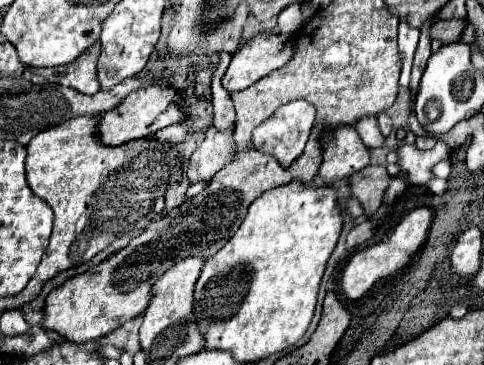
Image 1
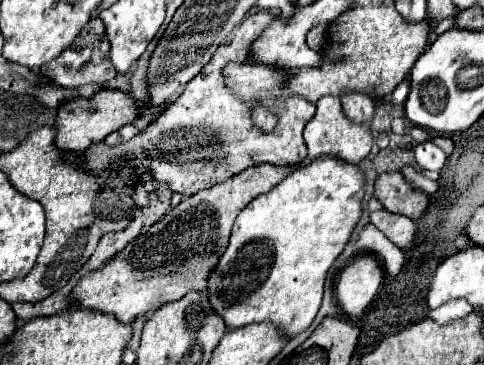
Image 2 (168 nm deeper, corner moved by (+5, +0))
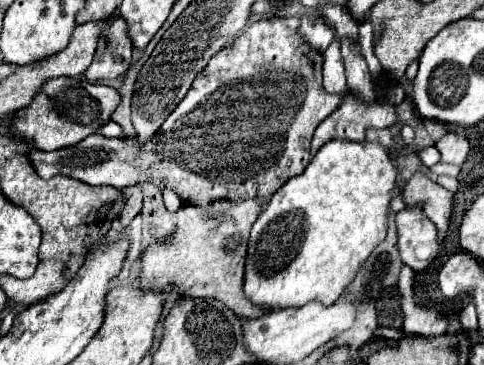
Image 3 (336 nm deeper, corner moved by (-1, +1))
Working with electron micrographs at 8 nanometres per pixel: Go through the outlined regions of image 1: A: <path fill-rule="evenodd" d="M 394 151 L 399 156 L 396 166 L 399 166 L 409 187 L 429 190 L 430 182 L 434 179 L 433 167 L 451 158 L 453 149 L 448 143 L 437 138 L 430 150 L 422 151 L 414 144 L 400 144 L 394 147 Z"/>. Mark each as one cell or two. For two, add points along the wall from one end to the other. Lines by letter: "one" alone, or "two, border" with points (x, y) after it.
A: one

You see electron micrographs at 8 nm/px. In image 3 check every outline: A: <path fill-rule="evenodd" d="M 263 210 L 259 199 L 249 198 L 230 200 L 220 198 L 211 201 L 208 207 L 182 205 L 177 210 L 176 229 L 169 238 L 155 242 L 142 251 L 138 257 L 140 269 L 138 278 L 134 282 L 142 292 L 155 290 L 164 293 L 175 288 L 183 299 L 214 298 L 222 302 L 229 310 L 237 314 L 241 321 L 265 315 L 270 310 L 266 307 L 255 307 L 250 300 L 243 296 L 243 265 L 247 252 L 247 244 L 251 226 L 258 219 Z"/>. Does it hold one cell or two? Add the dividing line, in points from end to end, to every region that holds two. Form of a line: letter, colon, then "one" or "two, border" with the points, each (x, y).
A: one

